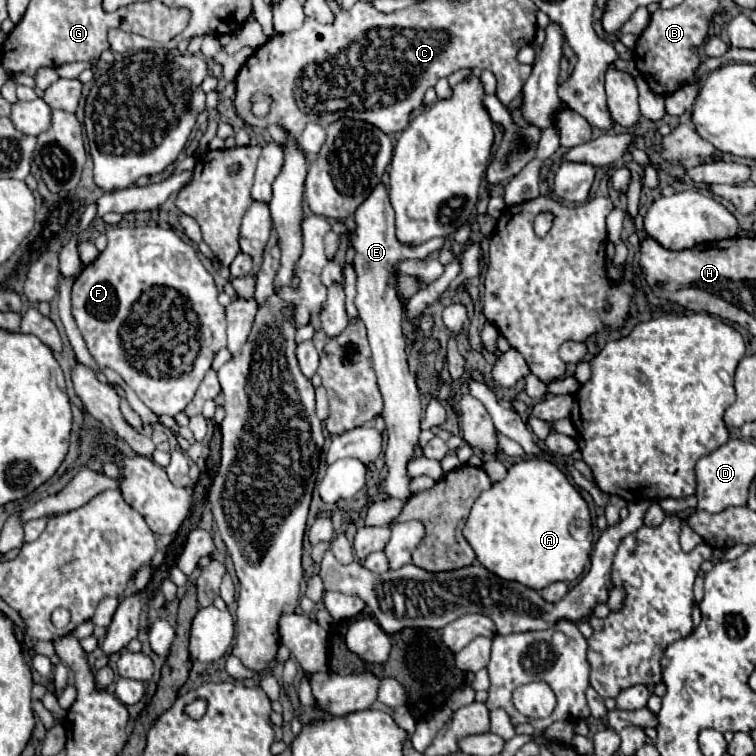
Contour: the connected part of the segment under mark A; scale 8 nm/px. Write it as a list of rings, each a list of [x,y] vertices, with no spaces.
[[[536,457],[512,465],[504,481],[484,491],[464,525],[466,541],[488,571],[534,591],[556,581],[572,583],[582,575],[592,549],[590,531],[590,511],[582,495],[550,461]]]

